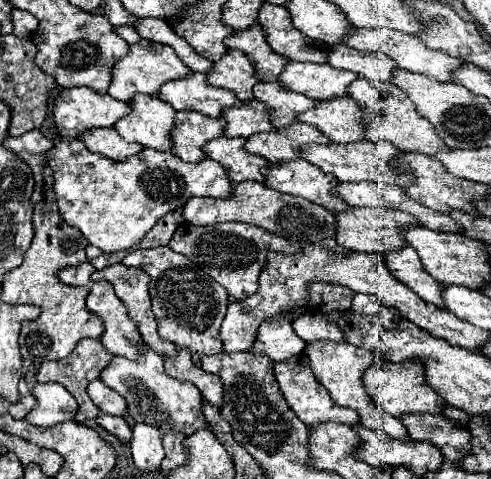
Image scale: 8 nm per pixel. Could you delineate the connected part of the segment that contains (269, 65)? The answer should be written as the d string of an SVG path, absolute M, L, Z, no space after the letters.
M251 25L247 29L235 31L225 39L225 45L229 49L239 49L249 57L249 61L255 67L255 77L259 81L275 81L287 63L285 57L273 53L273 49L267 45L265 35L259 25Z

